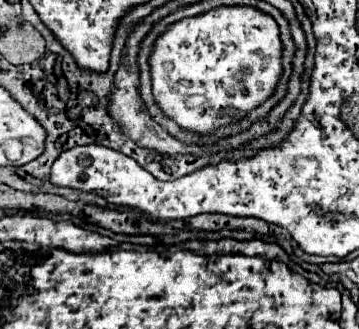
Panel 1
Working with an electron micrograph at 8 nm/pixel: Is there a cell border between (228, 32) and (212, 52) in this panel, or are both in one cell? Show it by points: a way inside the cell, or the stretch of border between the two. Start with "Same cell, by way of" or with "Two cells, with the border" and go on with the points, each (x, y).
Same cell, by way of (216, 44), (216, 52)

